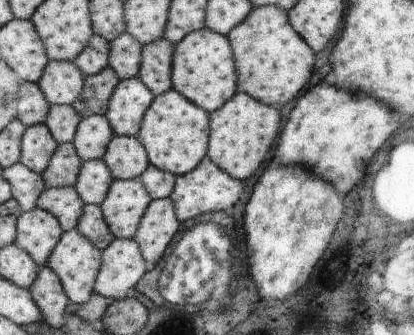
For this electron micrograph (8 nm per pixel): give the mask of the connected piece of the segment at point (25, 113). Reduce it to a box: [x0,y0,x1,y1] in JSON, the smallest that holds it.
[19,82,52,127]

